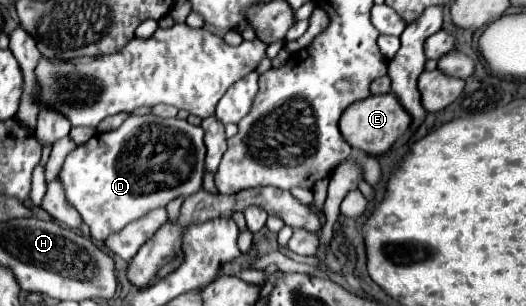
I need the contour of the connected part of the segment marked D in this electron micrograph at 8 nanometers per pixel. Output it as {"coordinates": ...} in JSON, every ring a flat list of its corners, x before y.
{"coordinates":[[131,114,117,130,99,132,91,140,69,152,59,178,65,186,69,204,77,208,83,222,91,228,93,240,103,242,109,234,121,230,129,222,145,216,147,212,159,206,167,206,173,198,177,196,187,198,199,192,203,170,205,170,205,144,201,126,193,126,181,118]]}

